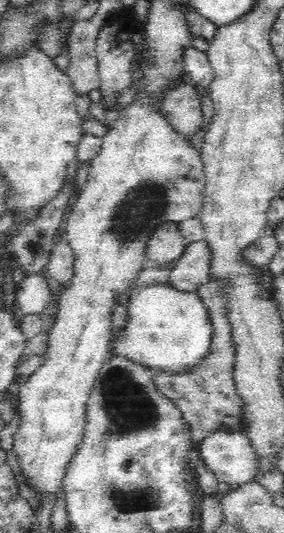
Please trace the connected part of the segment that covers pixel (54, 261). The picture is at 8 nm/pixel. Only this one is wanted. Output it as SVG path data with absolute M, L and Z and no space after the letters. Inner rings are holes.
M61 234L57 243L54 243L48 265L45 267L52 279L58 283L66 285L74 275L74 263L76 254L74 248L70 246L68 238Z

